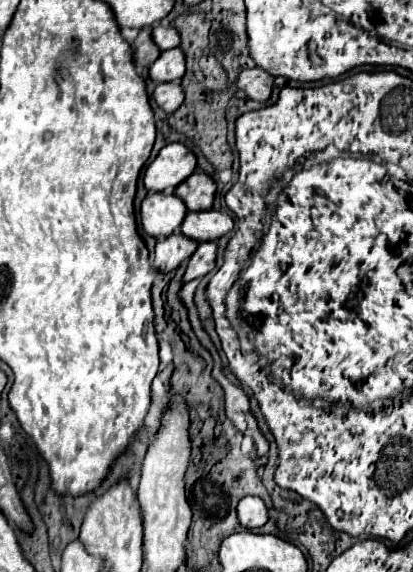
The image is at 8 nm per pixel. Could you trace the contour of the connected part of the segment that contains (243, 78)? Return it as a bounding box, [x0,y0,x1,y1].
[237,67,273,103]

